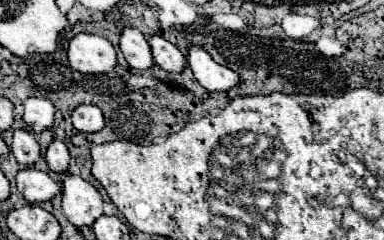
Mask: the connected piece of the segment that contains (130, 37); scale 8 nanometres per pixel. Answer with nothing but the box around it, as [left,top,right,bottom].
[121,28,155,70]

